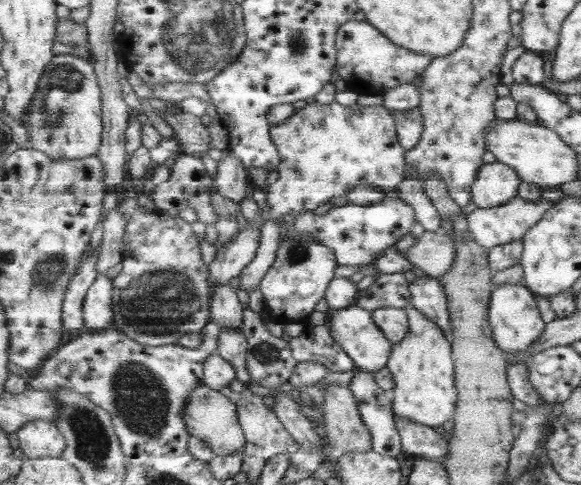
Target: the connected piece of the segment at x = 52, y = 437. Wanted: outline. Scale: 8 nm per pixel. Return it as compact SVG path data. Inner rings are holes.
M33 421L17 434L20 439L19 453L26 458L63 457L67 451L67 439L54 422Z

